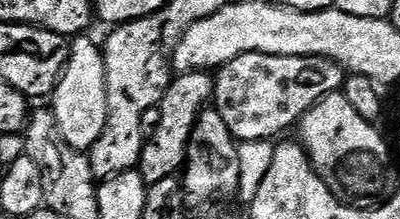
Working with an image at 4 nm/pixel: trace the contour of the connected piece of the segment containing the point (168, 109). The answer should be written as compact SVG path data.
M208 72L183 73L174 76L173 82L161 100L159 127L147 138L141 152L139 172L146 186L159 183L168 177L180 174L186 163L190 137L202 110L210 104L213 96L214 78Z

